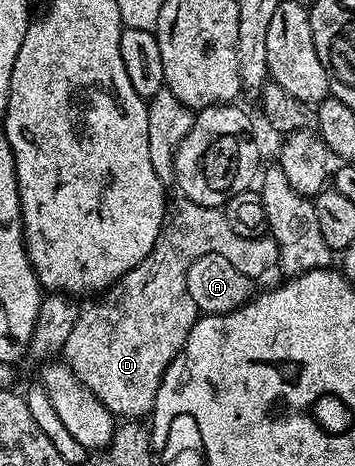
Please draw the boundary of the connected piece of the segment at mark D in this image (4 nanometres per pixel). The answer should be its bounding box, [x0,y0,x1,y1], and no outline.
[60,198,278,418]

